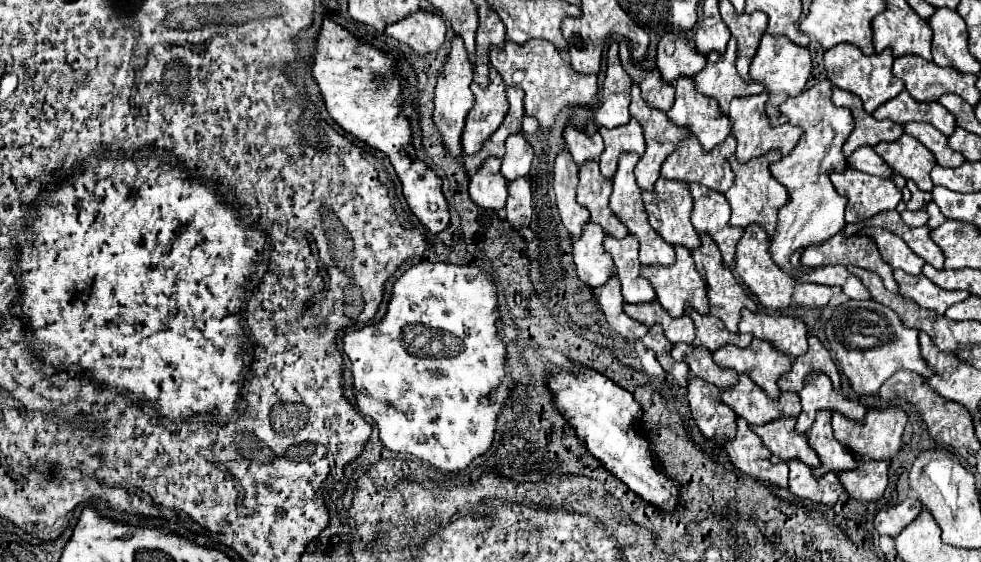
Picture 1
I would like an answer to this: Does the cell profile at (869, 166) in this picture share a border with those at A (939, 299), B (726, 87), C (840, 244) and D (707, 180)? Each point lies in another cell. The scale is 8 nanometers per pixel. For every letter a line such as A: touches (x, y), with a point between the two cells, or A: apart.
A: apart
B: apart
C: apart
D: apart

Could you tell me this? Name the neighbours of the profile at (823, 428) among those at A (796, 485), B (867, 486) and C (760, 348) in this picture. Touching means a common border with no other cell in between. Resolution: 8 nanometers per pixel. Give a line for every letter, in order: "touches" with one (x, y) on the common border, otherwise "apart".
A: touches (823, 475)
B: touches (850, 470)
C: apart

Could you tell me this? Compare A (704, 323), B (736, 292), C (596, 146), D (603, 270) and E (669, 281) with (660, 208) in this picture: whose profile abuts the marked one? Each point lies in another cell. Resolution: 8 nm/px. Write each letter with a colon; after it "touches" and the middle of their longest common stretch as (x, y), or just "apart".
A: apart
B: touches (698, 244)
C: apart
D: apart
E: touches (683, 246)

